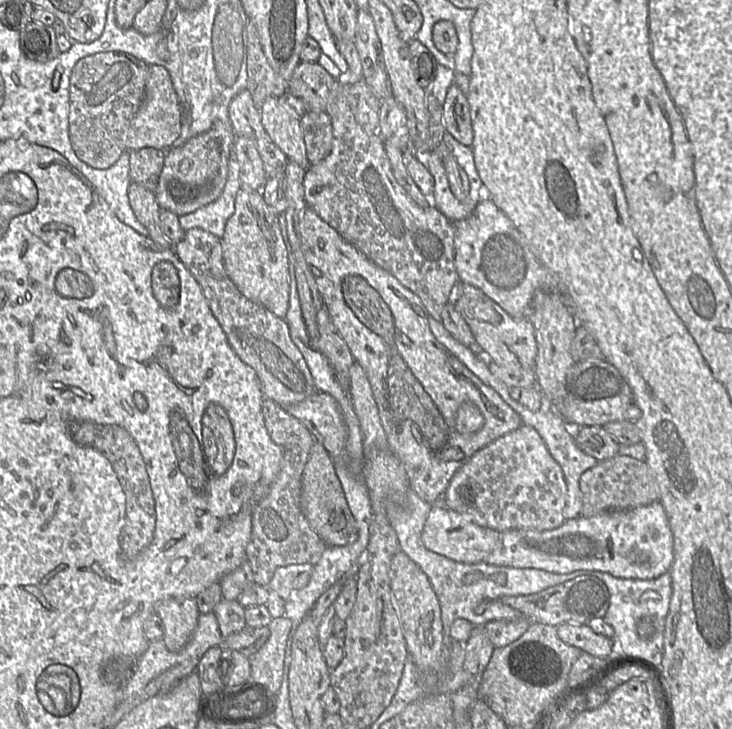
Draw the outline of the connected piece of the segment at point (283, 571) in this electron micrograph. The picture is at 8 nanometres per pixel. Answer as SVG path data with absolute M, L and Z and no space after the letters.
M312 564L279 567L274 572L267 588L275 591L286 602L291 591L302 589L308 584L313 569L314 565Z

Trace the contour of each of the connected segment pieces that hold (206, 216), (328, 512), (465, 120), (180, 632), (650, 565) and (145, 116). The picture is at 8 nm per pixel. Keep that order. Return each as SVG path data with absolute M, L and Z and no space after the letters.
M233 146L228 161L228 173L221 195L213 202L192 213L179 216L179 224L185 231L200 228L221 239L225 225L235 210L234 201L241 188L239 164Z
M315 440L302 474L300 506L310 527L328 546L346 546L357 540L357 523L347 504L334 461L324 446Z
M452 83L443 104L446 130L460 143L471 146L474 138L470 106L467 96Z
M169 598L153 608L164 625L163 640L171 652L180 651L191 638L200 615L195 598Z
M660 501L630 510L579 516L566 520L558 528L544 531L498 531L479 526L468 516L448 507L433 506L424 523L421 540L428 550L460 563L483 562L560 574L594 570L617 578L651 580L669 572L674 560L673 534Z
M149 65L143 102L131 122L127 151L153 147L167 150L175 146L181 133L181 111L170 73L160 65Z

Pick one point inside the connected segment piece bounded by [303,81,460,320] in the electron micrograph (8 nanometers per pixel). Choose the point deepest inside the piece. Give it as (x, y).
(353, 190)

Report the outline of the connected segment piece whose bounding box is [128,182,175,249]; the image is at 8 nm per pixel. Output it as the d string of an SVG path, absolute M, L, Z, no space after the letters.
M131 182L128 199L137 220L148 230L148 237L159 247L172 249L175 243L168 240L160 228L161 208L155 194L145 187Z

